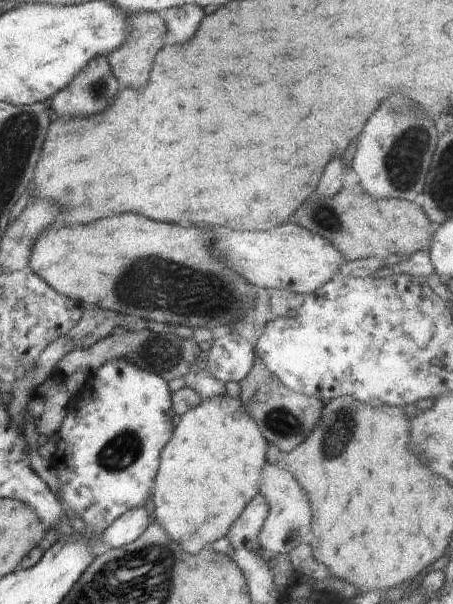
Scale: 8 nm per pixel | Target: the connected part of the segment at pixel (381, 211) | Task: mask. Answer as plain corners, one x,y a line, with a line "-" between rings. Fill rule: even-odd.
359,183
344,187
333,198
312,196
302,204
294,220
301,227
324,238
344,261
368,258
384,261
392,255
406,260
416,252
428,251
435,228
421,210
419,201
372,199
361,190

